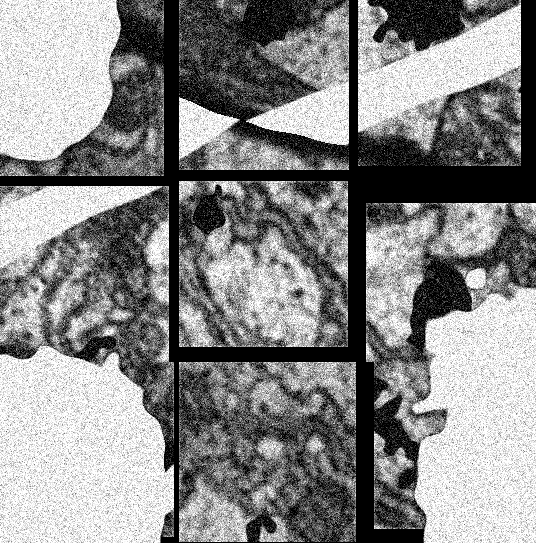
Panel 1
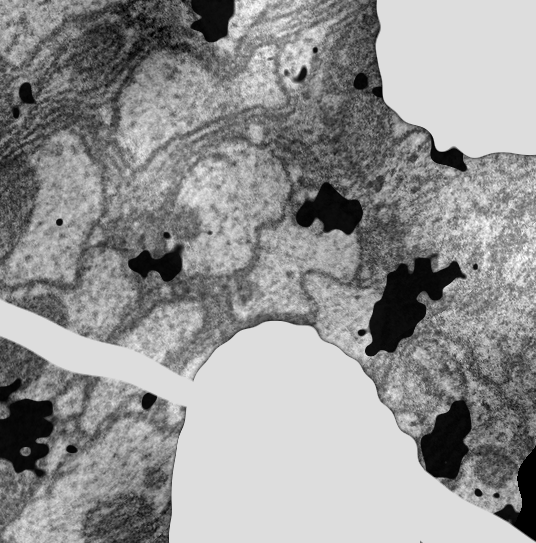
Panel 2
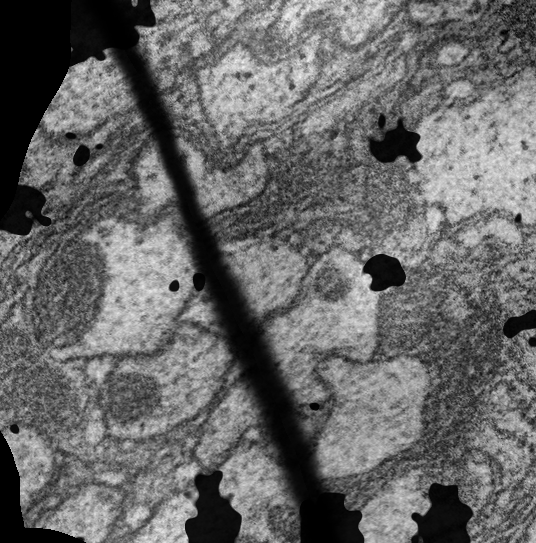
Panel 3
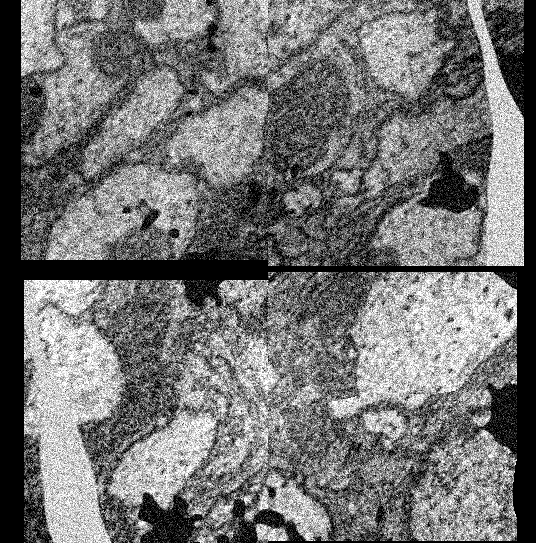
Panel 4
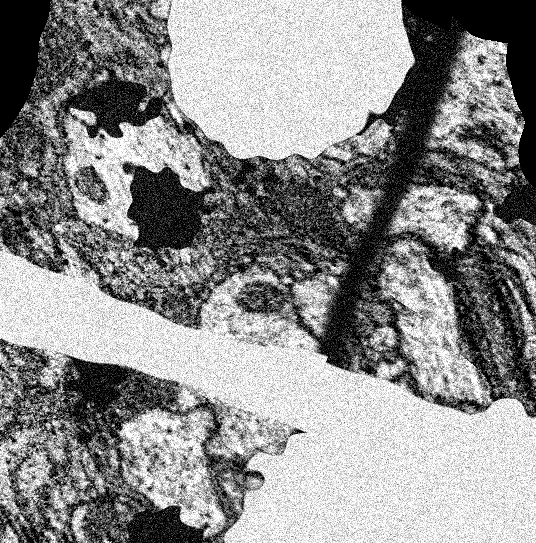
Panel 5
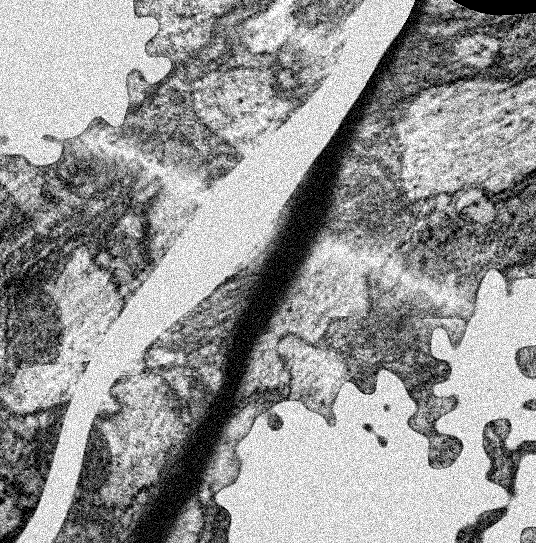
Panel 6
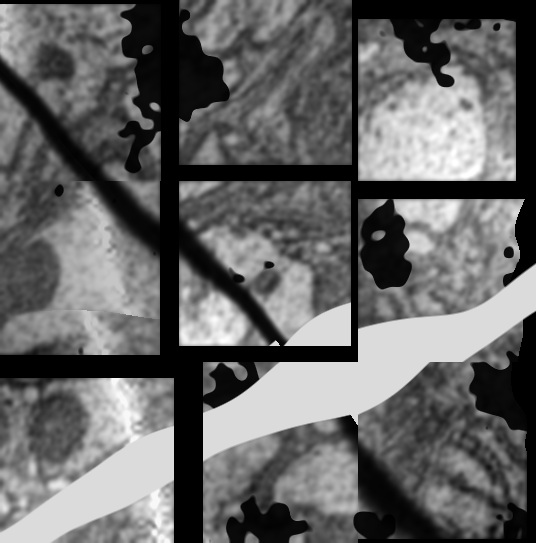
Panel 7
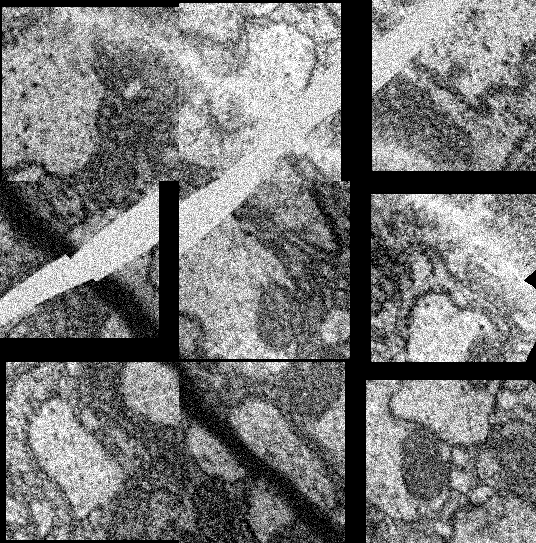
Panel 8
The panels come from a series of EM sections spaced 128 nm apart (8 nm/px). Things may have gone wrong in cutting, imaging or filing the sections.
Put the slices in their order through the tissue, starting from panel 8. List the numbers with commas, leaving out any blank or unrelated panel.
8, 4, 6, 2, 7, 3, 1, 5

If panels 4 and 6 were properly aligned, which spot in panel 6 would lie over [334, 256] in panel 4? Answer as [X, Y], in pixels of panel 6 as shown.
[204, 319]

